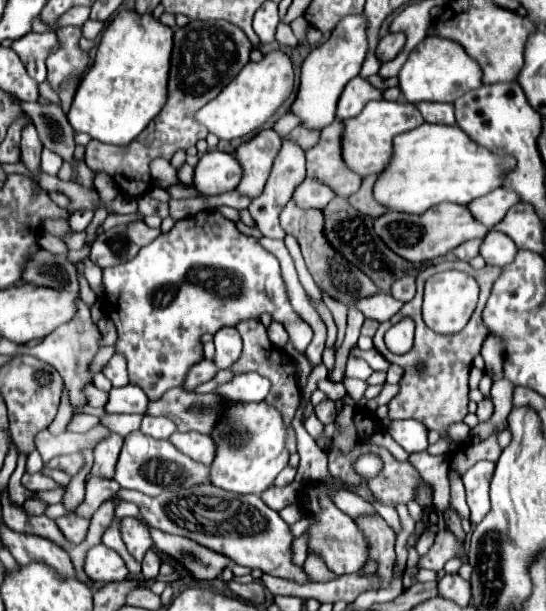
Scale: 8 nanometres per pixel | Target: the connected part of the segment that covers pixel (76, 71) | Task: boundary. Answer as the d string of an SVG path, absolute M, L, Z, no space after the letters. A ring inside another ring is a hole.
M68 25L56 31L58 35L58 49L46 59L48 67L48 83L54 89L54 93L60 93L60 87L76 77L82 75L88 69L90 55L88 51L82 51L78 41L82 39L82 29Z

